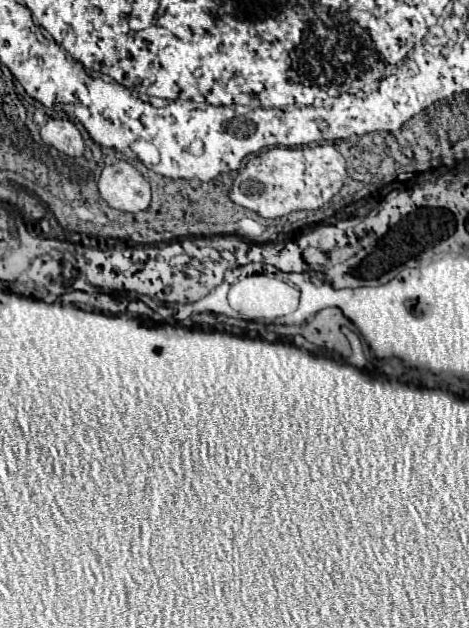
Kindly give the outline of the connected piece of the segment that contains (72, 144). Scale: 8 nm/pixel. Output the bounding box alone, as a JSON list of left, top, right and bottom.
[40,119,84,157]

